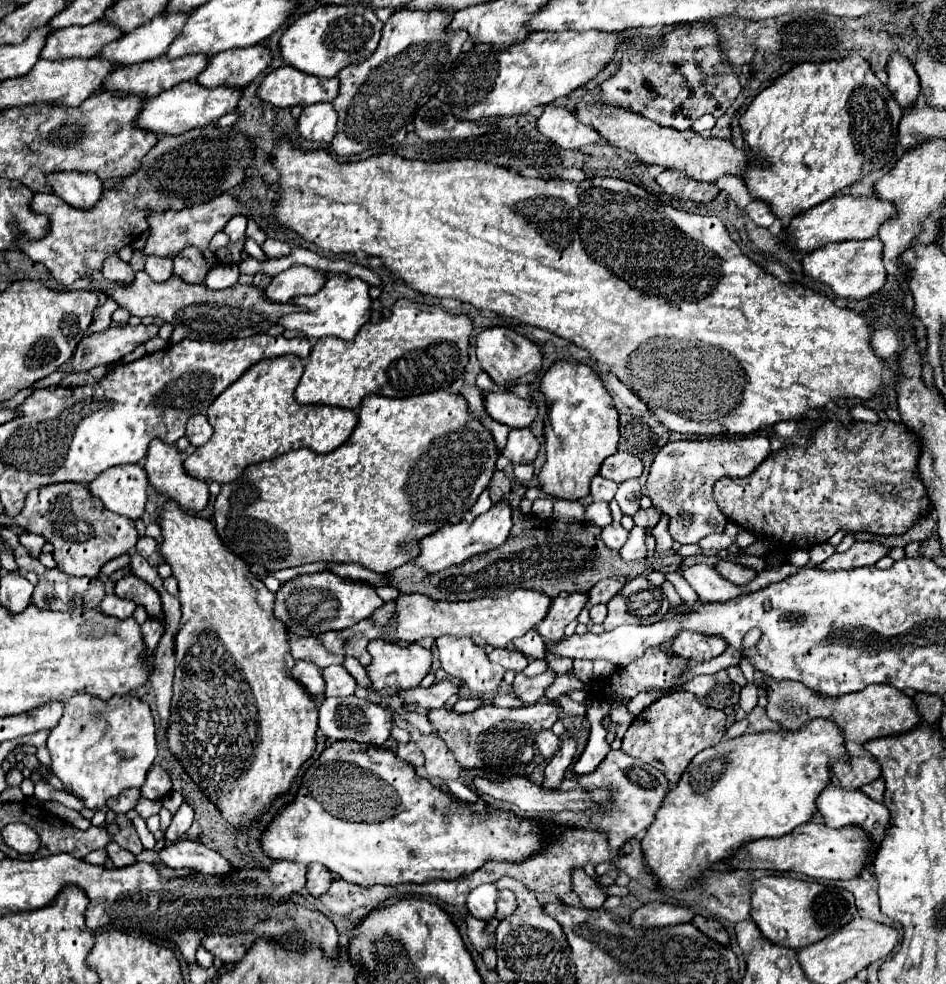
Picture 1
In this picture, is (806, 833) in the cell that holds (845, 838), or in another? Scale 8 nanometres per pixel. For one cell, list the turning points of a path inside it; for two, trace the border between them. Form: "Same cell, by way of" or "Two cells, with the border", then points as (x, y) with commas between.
Same cell, by way of (824, 836)

